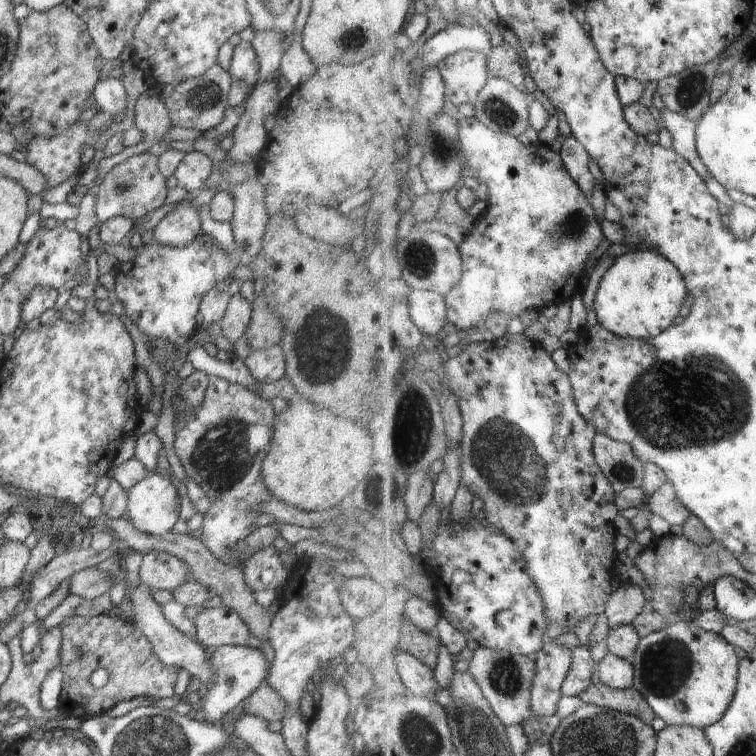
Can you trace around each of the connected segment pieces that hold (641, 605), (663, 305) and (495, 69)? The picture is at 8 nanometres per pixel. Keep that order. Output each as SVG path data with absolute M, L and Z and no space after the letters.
M630 582L623 585L613 594L607 607L609 625L614 628L625 623L634 624L645 611L648 600L640 586Z
M636 250L618 258L603 278L594 309L600 323L613 334L652 340L672 329L680 319L690 289L683 272L657 250Z
M503 44L502 48L494 47L489 54L489 71L494 77L501 77L512 82L519 90L527 92L526 76L520 64L518 50L510 44Z

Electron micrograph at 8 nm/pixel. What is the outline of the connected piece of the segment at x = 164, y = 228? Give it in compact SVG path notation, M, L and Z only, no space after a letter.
M191 199L179 202L154 229L155 242L164 247L181 248L198 240L202 232L198 212Z

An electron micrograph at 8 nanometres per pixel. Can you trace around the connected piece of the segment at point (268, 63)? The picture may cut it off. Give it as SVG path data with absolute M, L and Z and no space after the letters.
M256 31L251 41L259 65L261 82L276 79L283 58L283 37L277 31Z

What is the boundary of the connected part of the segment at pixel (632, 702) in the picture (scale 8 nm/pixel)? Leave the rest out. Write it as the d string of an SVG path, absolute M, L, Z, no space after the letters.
M600 683L580 696L585 703L595 703L611 710L634 714L648 725L654 725L656 712L649 701L635 688L616 689Z

